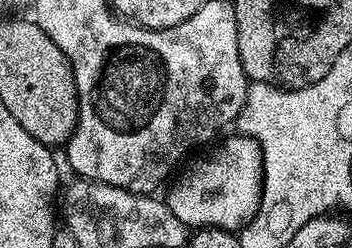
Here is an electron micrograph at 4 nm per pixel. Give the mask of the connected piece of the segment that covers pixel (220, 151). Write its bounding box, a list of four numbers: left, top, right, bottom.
[164,136,262,232]

